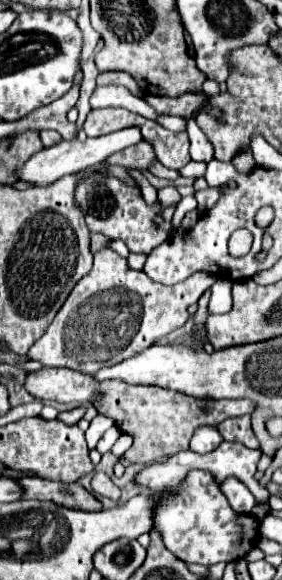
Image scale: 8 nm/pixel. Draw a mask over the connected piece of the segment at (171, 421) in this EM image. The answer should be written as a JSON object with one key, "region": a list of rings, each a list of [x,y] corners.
{"region":[[[44,367],[34,371],[26,379],[26,391],[42,401],[56,403],[90,403],[104,417],[114,419],[116,427],[122,435],[130,435],[132,447],[122,455],[122,459],[130,463],[150,465],[154,461],[162,461],[172,457],[178,451],[188,449],[188,441],[196,427],[200,425],[218,425],[228,417],[250,415],[254,411],[254,403],[248,399],[220,399],[206,401],[198,397],[190,397],[184,393],[176,393],[172,389],[160,389],[154,385],[128,385],[124,381],[96,381],[94,375],[80,373],[76,369],[66,367]]]}

